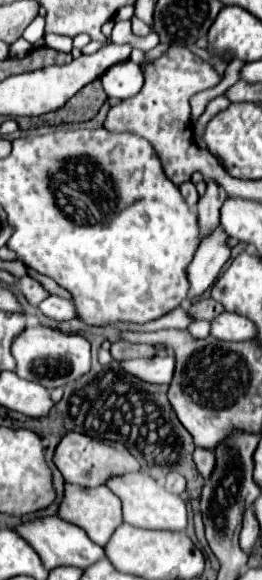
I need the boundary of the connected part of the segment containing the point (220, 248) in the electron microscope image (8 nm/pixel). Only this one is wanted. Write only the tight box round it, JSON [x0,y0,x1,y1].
[184,226,230,306]

